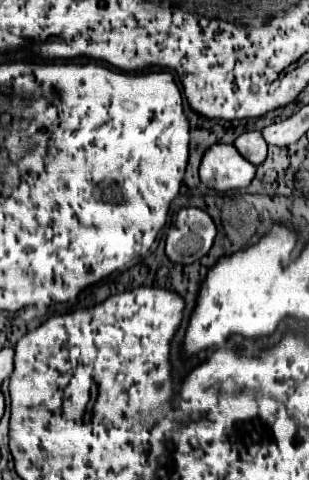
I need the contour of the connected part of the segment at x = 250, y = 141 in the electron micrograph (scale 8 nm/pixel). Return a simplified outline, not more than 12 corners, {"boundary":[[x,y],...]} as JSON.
{"boundary":[[259,131],[239,135],[233,145],[253,165],[267,157]]}

